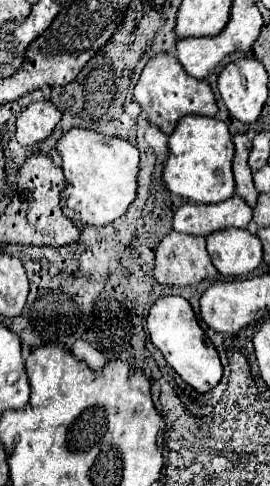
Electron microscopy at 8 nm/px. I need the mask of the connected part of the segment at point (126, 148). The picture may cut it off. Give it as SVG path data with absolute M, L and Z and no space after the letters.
M72 128L58 140L66 188L62 192L62 212L76 226L104 226L120 218L136 200L138 188L138 148L122 138L108 138L92 130Z

